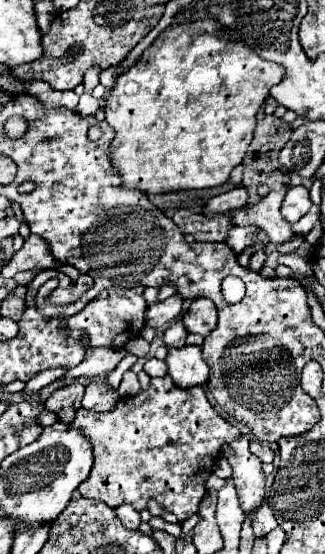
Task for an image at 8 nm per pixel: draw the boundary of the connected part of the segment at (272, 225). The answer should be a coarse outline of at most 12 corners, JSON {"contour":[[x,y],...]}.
{"contour":[[276,184],[258,206],[232,210],[236,226],[260,226],[274,244],[296,234],[280,216],[286,186]]}

